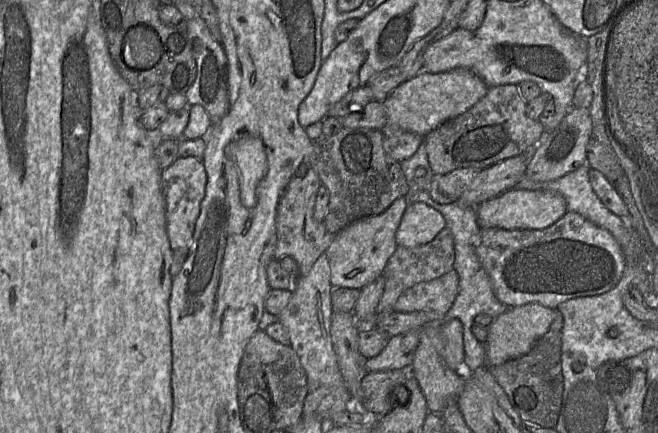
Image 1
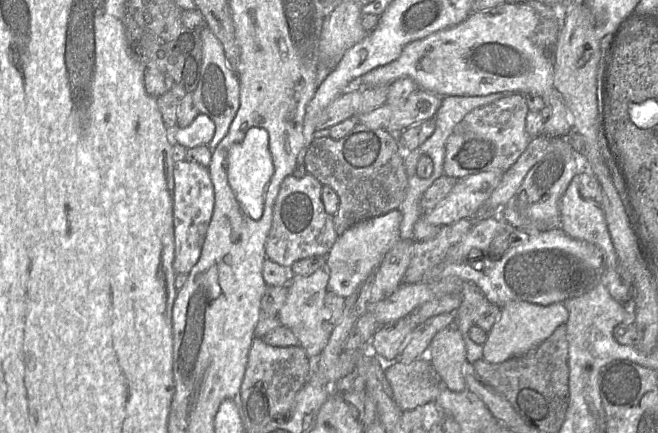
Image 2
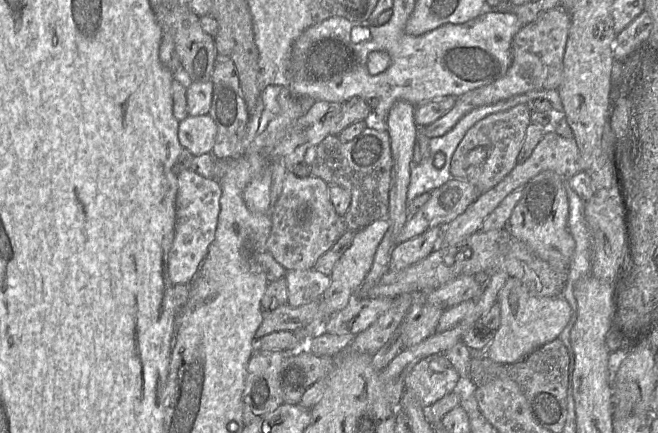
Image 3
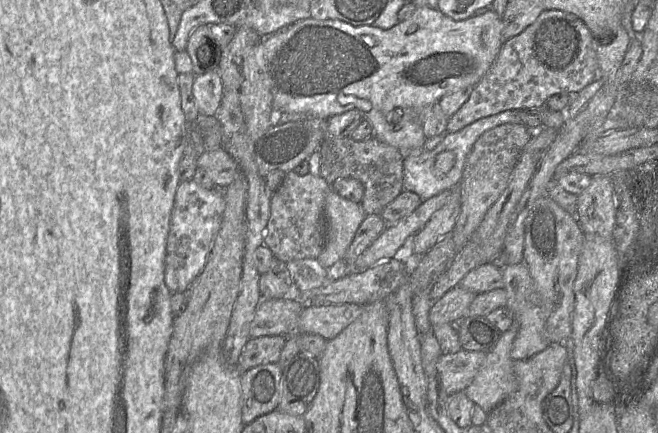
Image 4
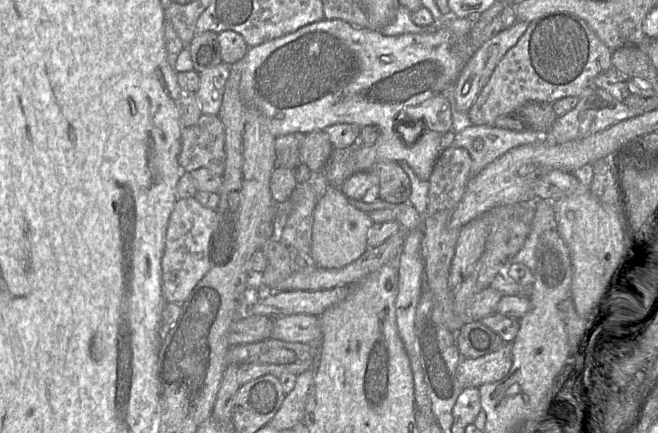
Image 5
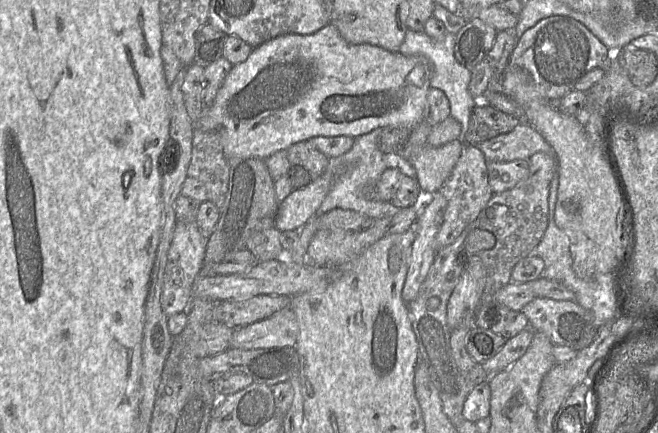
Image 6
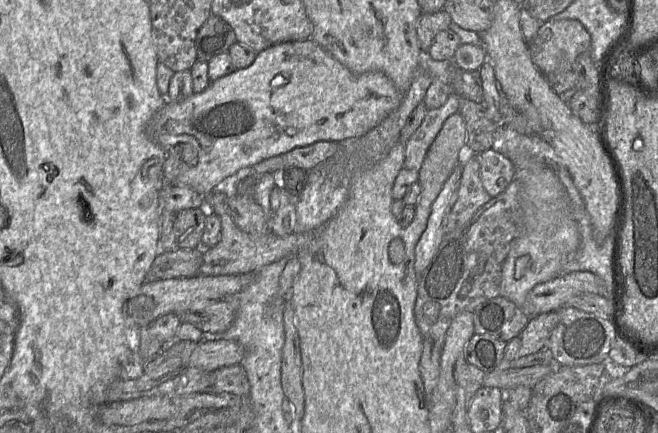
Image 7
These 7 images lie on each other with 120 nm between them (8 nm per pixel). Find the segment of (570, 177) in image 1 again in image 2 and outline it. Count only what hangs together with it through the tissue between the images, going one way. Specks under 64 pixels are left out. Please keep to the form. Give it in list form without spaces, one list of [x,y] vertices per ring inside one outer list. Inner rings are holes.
[[[578,173],[560,200],[561,227],[570,237],[594,244],[602,253],[606,270],[614,269],[618,256],[601,204],[581,195]]]

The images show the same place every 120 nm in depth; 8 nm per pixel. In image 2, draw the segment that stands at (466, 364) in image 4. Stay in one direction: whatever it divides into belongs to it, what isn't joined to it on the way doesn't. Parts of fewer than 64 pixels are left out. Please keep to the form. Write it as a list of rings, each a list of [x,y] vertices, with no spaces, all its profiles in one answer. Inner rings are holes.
[[[428,357],[412,362],[394,361],[384,368],[393,399],[402,412],[435,403],[441,389],[441,380]]]

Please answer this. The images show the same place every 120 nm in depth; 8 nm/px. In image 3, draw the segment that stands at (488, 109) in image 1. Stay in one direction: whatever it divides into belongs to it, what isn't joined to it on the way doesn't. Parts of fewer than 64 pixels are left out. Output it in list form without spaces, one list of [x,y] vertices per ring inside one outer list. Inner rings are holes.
[[[521,103],[479,120],[465,133],[452,156],[450,164],[452,177],[471,182],[480,194],[497,185],[518,163],[518,155],[531,117],[531,107],[527,103]]]

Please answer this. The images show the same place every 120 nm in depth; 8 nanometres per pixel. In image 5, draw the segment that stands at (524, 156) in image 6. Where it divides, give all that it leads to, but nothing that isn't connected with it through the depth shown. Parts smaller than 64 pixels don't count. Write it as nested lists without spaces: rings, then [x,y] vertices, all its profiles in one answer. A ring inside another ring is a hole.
[[[472,125],[456,133],[450,146],[465,148],[469,152],[471,173],[474,176],[510,149],[540,139],[542,134],[530,127],[510,130],[494,125]]]

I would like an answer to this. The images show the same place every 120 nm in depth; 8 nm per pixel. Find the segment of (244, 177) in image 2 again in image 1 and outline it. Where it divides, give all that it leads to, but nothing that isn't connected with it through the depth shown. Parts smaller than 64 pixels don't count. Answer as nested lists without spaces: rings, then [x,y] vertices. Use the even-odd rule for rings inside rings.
[[[244,135],[231,141],[225,153],[239,173],[241,203],[247,208],[253,208],[257,204],[257,185],[267,172],[263,141],[258,137]]]

